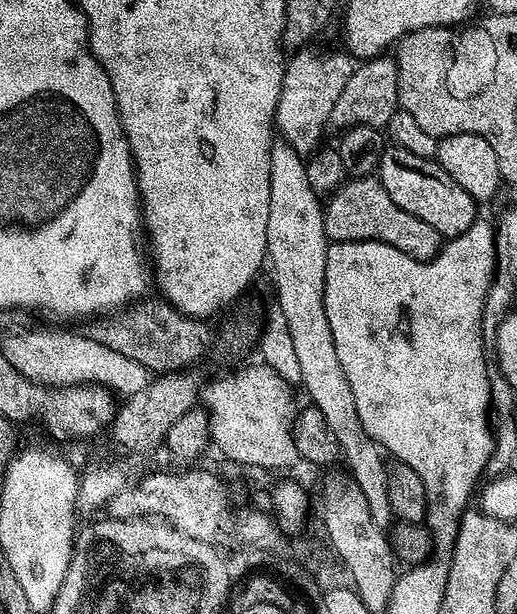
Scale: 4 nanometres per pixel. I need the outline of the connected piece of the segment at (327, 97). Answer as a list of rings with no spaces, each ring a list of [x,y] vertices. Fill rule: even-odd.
[[[302,48],[288,55],[285,75],[277,101],[276,131],[295,152],[308,156],[318,149],[317,141],[329,126],[331,110],[343,93],[347,80],[351,80],[355,69],[352,54],[320,54],[314,48]]]

